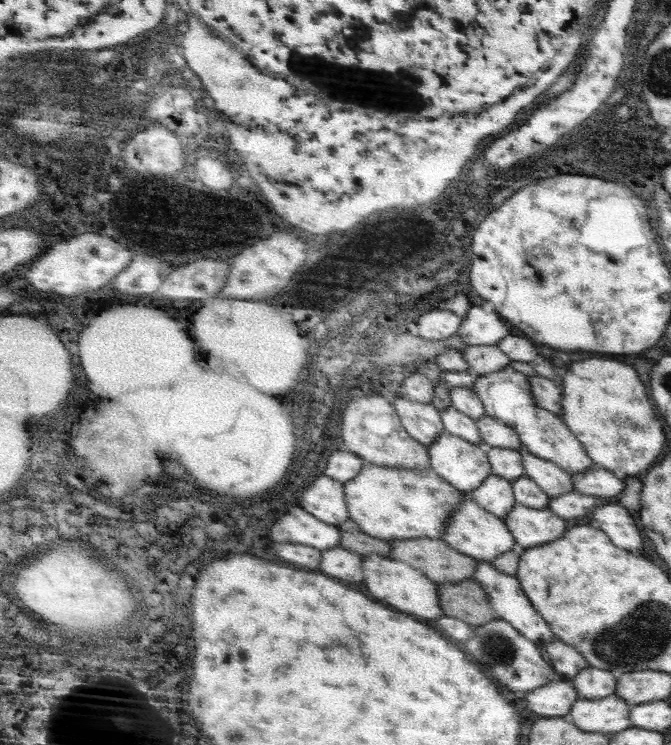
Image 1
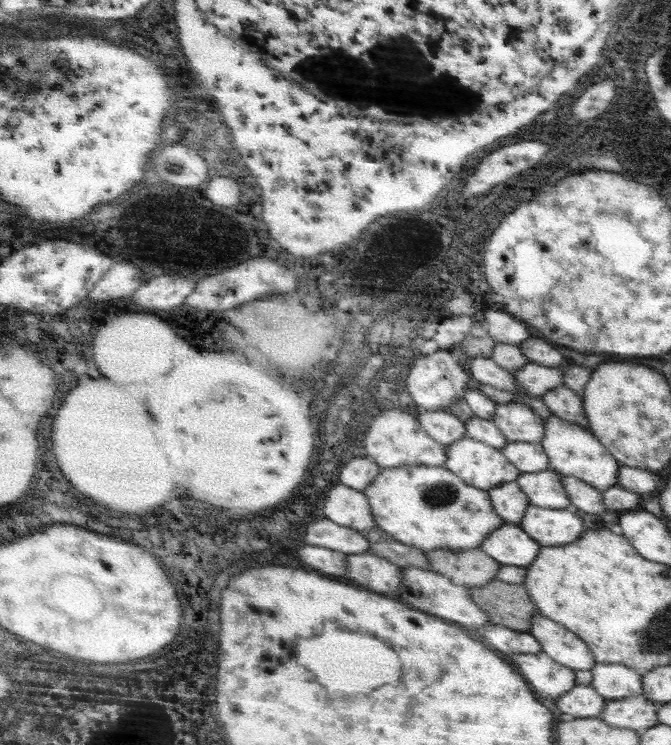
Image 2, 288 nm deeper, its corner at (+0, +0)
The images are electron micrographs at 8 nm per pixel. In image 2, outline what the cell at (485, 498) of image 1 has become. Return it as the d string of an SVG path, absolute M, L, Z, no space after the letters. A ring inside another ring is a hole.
M505 482L499 484L491 490L485 492L491 508L495 510L495 514L505 522L505 524L519 524L519 520L523 518L529 502L525 500L525 496L521 494L521 490L517 488L517 482Z

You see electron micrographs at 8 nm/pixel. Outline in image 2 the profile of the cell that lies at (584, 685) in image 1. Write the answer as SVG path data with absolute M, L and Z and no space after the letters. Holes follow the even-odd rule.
M595 664L591 670L591 688L605 700L623 700L627 696L639 696L641 690L641 672L621 666L621 664Z

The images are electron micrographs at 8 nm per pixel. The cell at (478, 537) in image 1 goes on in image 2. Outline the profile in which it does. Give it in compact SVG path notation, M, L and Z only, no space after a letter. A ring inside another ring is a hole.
M505 522L499 524L499 528L495 528L479 546L479 550L483 550L495 562L519 568L529 566L539 548L541 546L535 540L527 538L519 526Z

